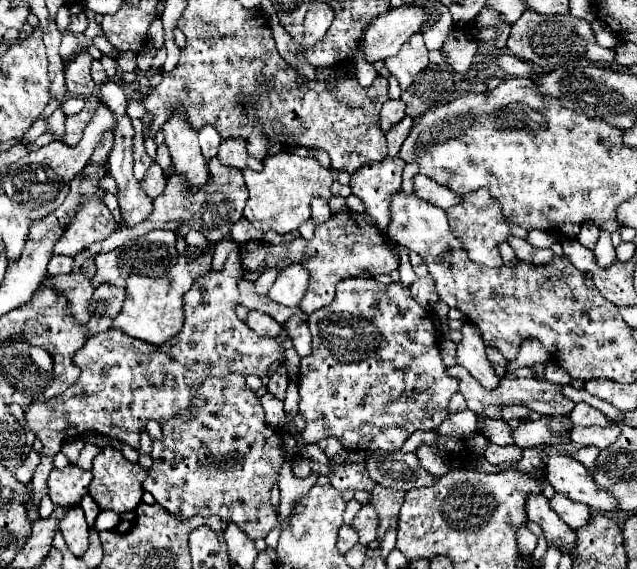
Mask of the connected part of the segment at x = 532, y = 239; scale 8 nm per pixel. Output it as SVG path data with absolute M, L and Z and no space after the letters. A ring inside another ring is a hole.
M531 230L527 236L527 242L537 246L537 248L549 248L551 244L555 244L555 236L551 232L543 232L543 230Z

